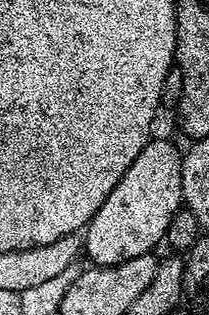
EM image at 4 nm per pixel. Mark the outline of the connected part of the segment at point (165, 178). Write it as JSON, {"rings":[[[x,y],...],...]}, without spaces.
{"rings":[[[152,138],[133,158],[133,166],[125,170],[121,182],[113,186],[109,198],[101,202],[101,210],[93,214],[85,229],[85,256],[92,265],[113,268],[129,258],[154,253],[155,247],[164,243],[169,222],[181,211],[183,187],[181,166],[183,152],[167,140]]]}

